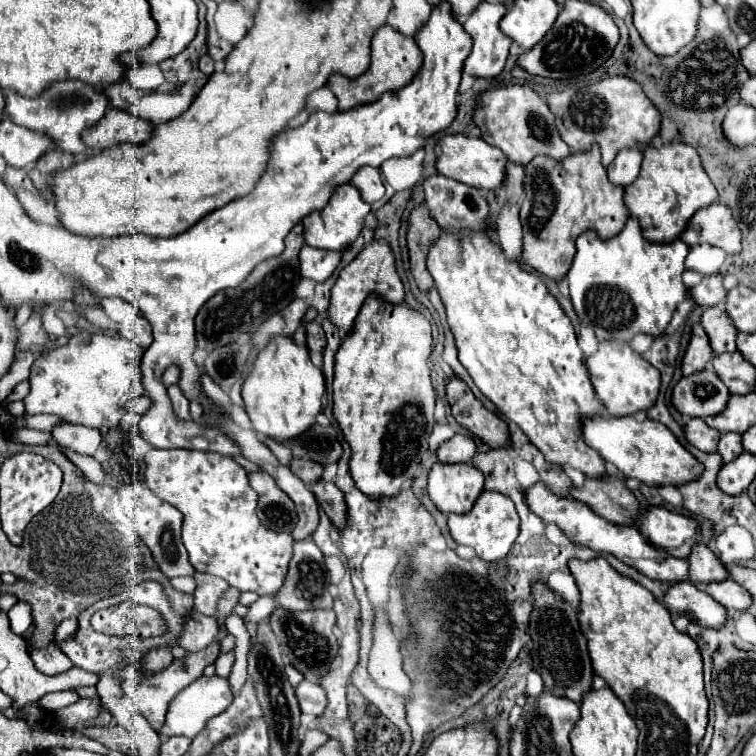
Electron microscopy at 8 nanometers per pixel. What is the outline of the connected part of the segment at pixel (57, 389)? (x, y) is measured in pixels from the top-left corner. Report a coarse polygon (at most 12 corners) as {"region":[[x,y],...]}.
{"region":[[77,333],[35,359],[25,415],[101,431],[143,395],[143,351]]}

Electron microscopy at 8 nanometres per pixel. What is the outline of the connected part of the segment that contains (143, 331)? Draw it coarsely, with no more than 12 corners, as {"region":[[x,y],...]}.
{"region":[[133,317],[133,343],[147,349],[153,343],[151,325]]}

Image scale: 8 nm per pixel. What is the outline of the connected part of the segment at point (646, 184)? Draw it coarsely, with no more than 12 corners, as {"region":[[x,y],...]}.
{"region":[[691,145],[645,149],[629,215],[671,243],[717,189]]}

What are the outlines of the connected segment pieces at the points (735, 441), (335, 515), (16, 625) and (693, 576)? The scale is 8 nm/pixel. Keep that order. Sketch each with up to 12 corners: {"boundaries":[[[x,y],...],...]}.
{"boundaries":[[[723,433],[717,453],[723,463],[733,461],[741,451],[739,433]],[[313,483],[315,499],[337,529],[345,525],[345,501],[335,483]],[[17,601],[9,613],[11,631],[23,635],[31,623],[29,603]],[[703,543],[693,545],[691,583],[727,579],[725,567]]]}

